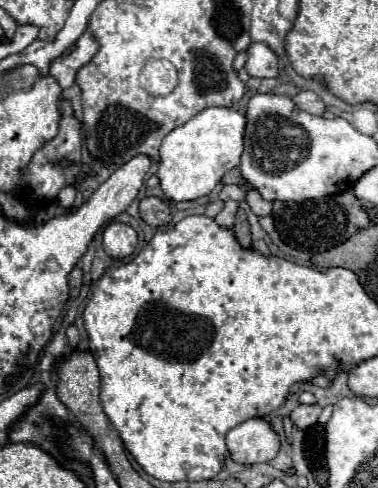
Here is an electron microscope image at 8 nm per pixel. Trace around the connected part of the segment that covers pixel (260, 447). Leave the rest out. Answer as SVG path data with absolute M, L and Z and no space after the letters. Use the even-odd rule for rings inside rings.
M250 418L228 432L226 446L234 462L252 466L270 462L278 454L280 442L266 420Z

